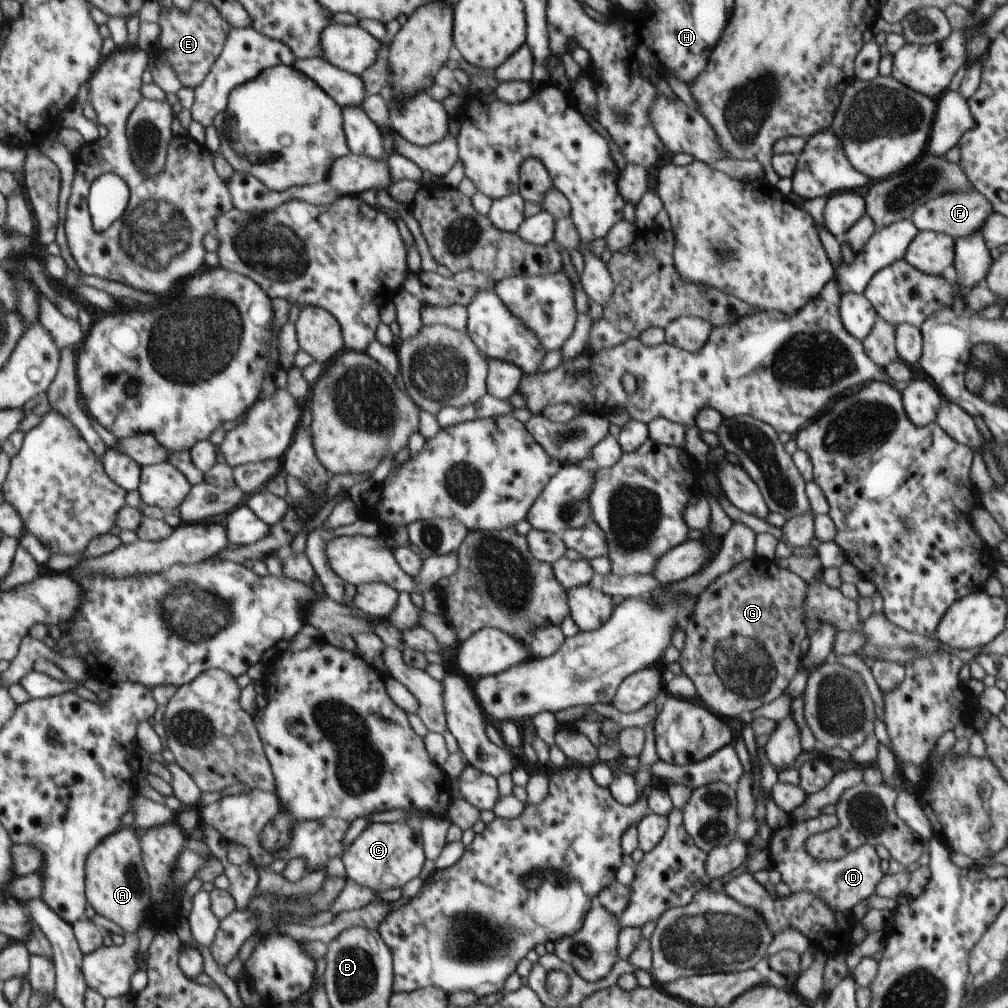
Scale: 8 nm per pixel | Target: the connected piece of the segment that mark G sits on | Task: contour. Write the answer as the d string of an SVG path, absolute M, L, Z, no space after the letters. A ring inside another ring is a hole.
M754 556L752 559L737 564L730 572L719 576L697 596L697 602L692 610L692 614L689 616L686 628L683 629L685 631L685 645L681 651L679 663L681 664L683 674L693 680L700 700L706 704L706 708L709 708L710 712L724 719L738 717L741 713L753 711L764 703L771 703L784 694L786 687L790 684L790 681L801 666L800 642L810 635L805 625L804 599L807 586L808 583L799 576L796 576L796 573L790 572L788 569L781 569L778 566L777 560L769 561L768 559Z

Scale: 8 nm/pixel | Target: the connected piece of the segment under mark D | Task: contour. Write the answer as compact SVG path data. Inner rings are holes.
M822 814L808 821L792 821L784 828L778 828L771 833L768 843L772 866L782 875L782 882L790 886L792 893L810 891L819 896L821 901L836 912L848 912L855 904L871 897L878 886L882 876L880 858L875 847L868 843L848 853L835 861L816 860L808 854L805 842L812 835L833 829L839 824L836 815Z

